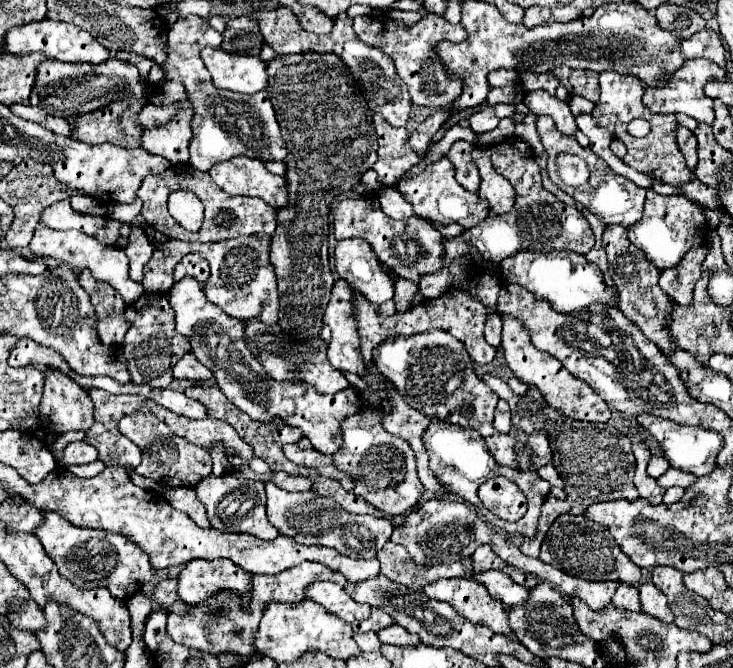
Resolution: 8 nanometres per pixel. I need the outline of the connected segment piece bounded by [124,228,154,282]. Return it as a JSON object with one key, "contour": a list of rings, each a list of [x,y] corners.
{"contour":[[[132,228],[130,232],[130,244],[124,248],[128,260],[130,260],[130,278],[136,282],[142,282],[144,266],[148,264],[154,248],[148,242],[148,236],[142,228]]]}

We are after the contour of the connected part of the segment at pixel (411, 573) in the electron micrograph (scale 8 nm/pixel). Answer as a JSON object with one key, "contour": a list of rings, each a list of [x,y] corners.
{"contour":[[[386,542],[384,548],[378,550],[376,558],[380,560],[380,570],[384,576],[388,576],[390,580],[396,580],[412,590],[422,590],[422,586],[426,586],[428,582],[434,582],[438,578],[466,576],[466,570],[460,562],[422,568],[412,562],[412,558],[404,546],[394,544],[394,542]]]}

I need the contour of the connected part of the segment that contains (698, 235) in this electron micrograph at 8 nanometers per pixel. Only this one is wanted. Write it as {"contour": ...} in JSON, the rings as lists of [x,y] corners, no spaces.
{"contour":[[[648,188],[646,208],[644,208],[640,222],[636,222],[628,228],[630,242],[636,248],[640,248],[646,254],[646,258],[652,264],[656,264],[660,270],[678,266],[678,262],[684,258],[684,254],[692,246],[704,242],[706,236],[708,236],[708,224],[704,220],[704,212],[700,210],[700,206],[696,206],[694,202],[690,202],[684,196],[656,194],[652,188]]]}

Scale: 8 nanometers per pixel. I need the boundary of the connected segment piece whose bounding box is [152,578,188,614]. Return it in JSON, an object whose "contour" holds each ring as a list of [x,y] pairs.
{"contour":[[[168,578],[168,580],[162,580],[154,592],[154,600],[168,612],[174,612],[174,614],[186,614],[188,612],[188,604],[180,602],[180,596],[176,594],[178,590],[178,582],[176,578]]]}

